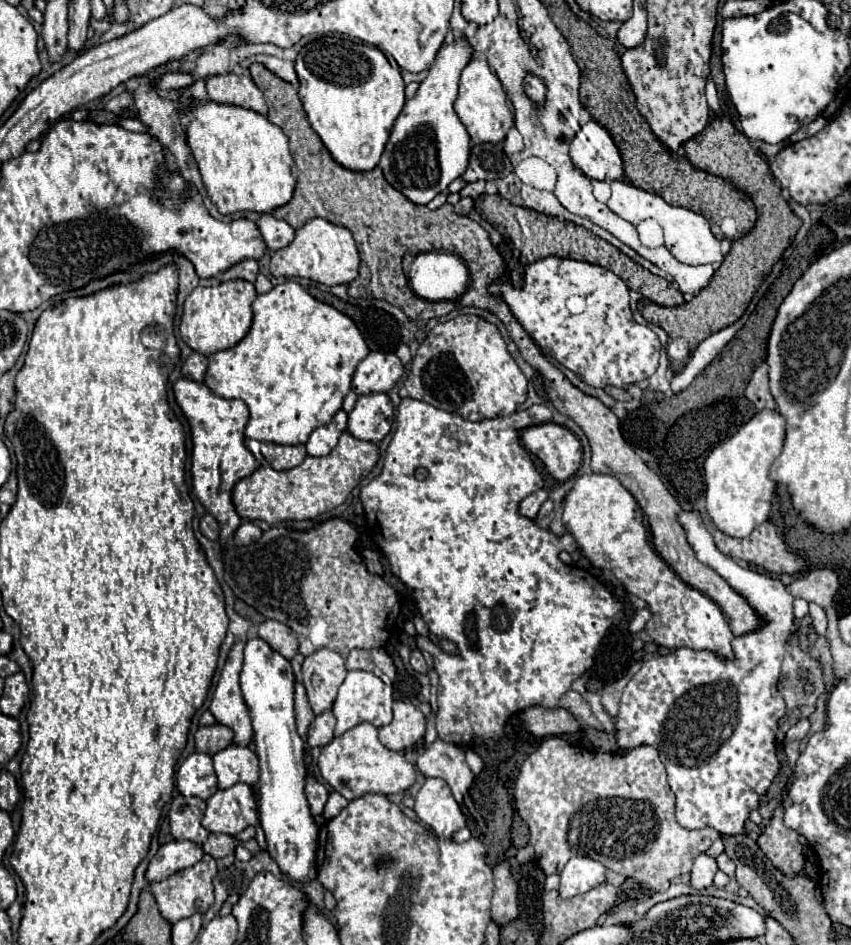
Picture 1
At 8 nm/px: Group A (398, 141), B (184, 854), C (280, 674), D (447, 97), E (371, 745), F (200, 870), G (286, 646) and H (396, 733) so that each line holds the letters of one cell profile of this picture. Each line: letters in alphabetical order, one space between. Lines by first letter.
A D
B
C
E
F
G
H

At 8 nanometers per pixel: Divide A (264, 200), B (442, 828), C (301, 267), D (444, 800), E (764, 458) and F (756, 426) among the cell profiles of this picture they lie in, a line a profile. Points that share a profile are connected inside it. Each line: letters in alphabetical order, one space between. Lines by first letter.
A
B D
C
E F

